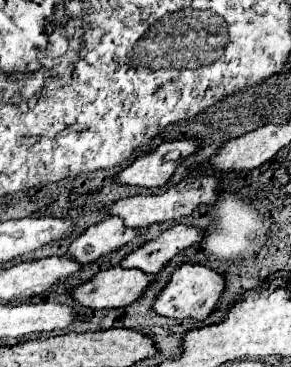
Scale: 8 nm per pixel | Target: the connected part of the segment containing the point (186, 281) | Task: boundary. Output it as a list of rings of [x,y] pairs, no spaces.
[[[185,263],[173,273],[169,285],[161,291],[161,295],[153,303],[153,309],[155,309],[155,313],[165,315],[165,317],[175,317],[175,319],[191,317],[191,319],[203,321],[219,307],[219,299],[221,299],[223,291],[225,291],[225,277],[221,273],[217,273],[209,267],[203,267],[203,265]]]

